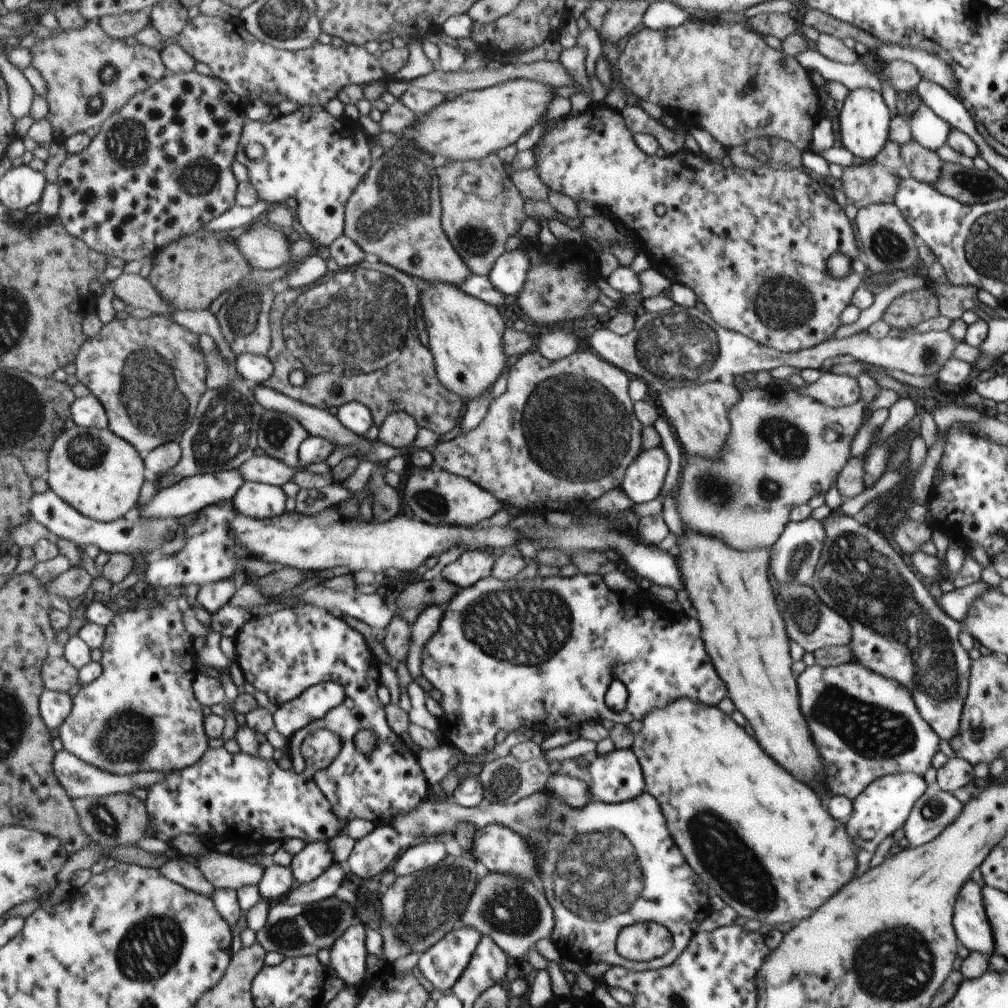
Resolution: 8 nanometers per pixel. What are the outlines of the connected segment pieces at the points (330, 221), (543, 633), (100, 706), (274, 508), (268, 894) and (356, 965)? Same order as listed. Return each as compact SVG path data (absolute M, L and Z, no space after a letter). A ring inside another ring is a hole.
M300 105L297 112L279 115L271 122L245 120L235 160L246 168L248 181L257 189L260 200L275 204L295 198L299 222L305 233L319 244L330 247L344 234L347 200L352 198L372 163L367 133L357 121L345 116L335 118L326 107ZM249 144L261 144L265 156L261 160L251 160L247 156Z
M578 573L573 578L561 578L557 574L553 578L539 578L539 575L536 575L529 580L509 579L503 581L489 576L467 587L461 587L453 594L453 598L443 608L439 628L435 630L435 634L427 640L427 644L421 649L419 662L421 676L426 678L432 688L435 688L441 694L441 700L438 704L442 716L441 719L437 720L437 726L439 732L441 732L439 739L442 743L452 744L467 756L467 752L475 754L475 752L481 752L481 750L492 750L493 736L499 728L501 730L515 730L515 728L521 728L521 726L529 726L529 730L537 732L551 734L557 730L568 730L570 734L578 735L580 724L587 721L599 723L600 720L606 719L611 720L613 724L621 723L626 725L633 720L645 719L645 716L649 715L650 712L665 708L667 704L674 703L675 700L693 698L693 700L699 700L707 706L715 706L725 696L725 686L719 680L717 672L713 670L711 660L709 660L709 656L703 648L703 642L701 642L701 636L699 636L701 628L699 628L695 618L687 618L687 616L681 616L681 614L675 618L661 616L661 614L657 614L656 607L649 604L647 600L638 602L635 598L624 597L610 590L603 583L601 577L597 573ZM613 678L617 678L621 684L624 684L628 692L625 710L621 710L621 712L609 710L603 702L603 696L605 696L605 692L607 692Z
M164 604L139 610L123 610L116 613L113 622L106 627L106 639L101 648L101 663L104 668L101 678L98 678L95 682L82 685L78 693L73 697L73 710L69 714L69 718L58 728L58 736L65 749L89 762L89 764L97 766L97 768L103 768L107 772L119 775L131 775L149 770L163 770L163 772L182 771L195 766L207 754L207 751L210 750L210 737L206 732L203 705L199 702L194 692L194 682L199 675L196 671L197 659L195 659L195 654L193 654L193 651L195 651L195 640L183 626L183 614L185 613L180 612L173 604Z
M245 481L235 495L234 501L241 514L265 519L281 516L286 511L287 499L287 494L281 487Z
M273 864L266 868L263 880L258 884L263 898L272 906L293 892L295 876L291 866Z
M359 923L347 927L345 934L333 944L329 963L344 982L356 988L365 974L365 927Z

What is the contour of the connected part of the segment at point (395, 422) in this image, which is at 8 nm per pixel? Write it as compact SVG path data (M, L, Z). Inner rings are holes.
M394 412L383 420L383 424L379 424L376 441L395 449L410 449L417 431L417 422L409 414Z

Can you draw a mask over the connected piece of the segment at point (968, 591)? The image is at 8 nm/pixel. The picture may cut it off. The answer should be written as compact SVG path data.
M981 580L961 588L954 588L951 592L942 593L938 598L939 608L955 621L962 622L967 614L969 604L979 598L979 594L987 592L990 586Z

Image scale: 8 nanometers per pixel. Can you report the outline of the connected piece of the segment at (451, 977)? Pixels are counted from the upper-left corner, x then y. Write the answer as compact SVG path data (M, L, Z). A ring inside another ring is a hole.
M456 926L420 954L415 971L430 989L449 990L466 970L480 938L474 928Z

